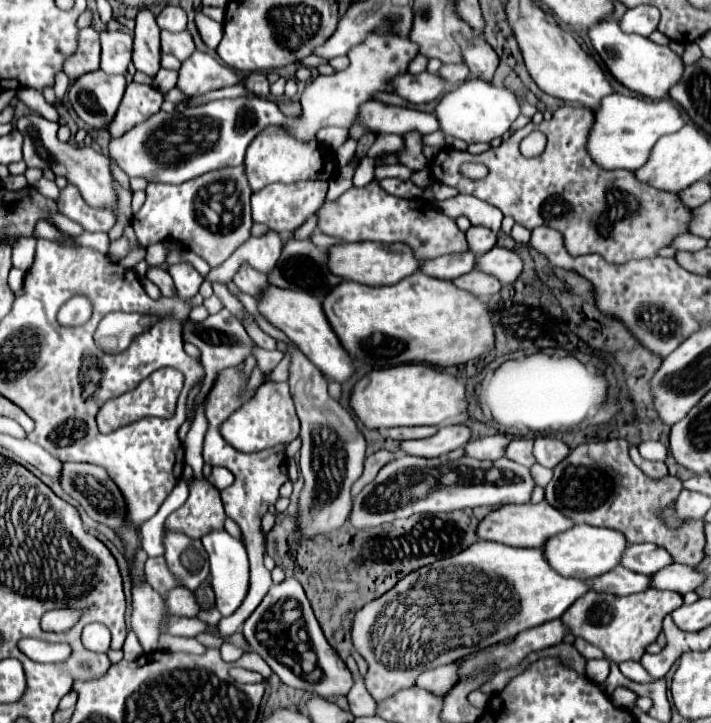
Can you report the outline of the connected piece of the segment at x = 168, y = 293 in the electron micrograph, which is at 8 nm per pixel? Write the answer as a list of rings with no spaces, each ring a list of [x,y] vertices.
[[[149,267],[147,273],[145,273],[145,277],[147,277],[149,281],[153,281],[153,283],[161,289],[161,293],[163,293],[165,297],[173,297],[173,295],[175,295],[173,279],[171,279],[171,275],[169,275],[165,269],[161,269],[161,267]]]

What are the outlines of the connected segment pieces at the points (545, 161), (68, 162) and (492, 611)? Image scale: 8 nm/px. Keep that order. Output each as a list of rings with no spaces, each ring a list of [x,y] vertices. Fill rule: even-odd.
[[[565,105],[553,113],[551,121],[543,121],[541,125],[529,123],[517,129],[509,141],[481,155],[445,147],[431,159],[429,171],[435,181],[457,187],[459,193],[473,195],[501,209],[503,215],[511,215],[527,229],[549,225],[561,231],[565,247],[573,257],[597,253],[613,265],[651,259],[659,249],[669,247],[673,239],[689,233],[693,209],[681,201],[679,193],[659,191],[641,183],[633,171],[601,169],[587,151],[587,135],[593,121],[595,115],[587,107]],[[535,129],[547,135],[545,151],[539,157],[523,157],[519,143]],[[463,163],[481,163],[489,173],[483,179],[469,179],[461,173]]]
[[[25,115],[17,121],[17,129],[23,135],[23,159],[27,167],[37,169],[51,169],[55,175],[63,175],[69,183],[77,185],[83,199],[91,207],[109,207],[115,209],[115,191],[111,187],[113,177],[109,173],[109,157],[103,153],[97,153],[89,147],[75,147],[69,143],[61,143],[57,139],[59,125],[55,121],[47,121],[41,115]]]
[[[477,541],[453,557],[421,567],[417,573],[409,573],[391,591],[357,611],[353,621],[353,645],[369,665],[365,675],[367,691],[375,701],[391,697],[397,689],[411,687],[417,675],[427,669],[455,663],[471,653],[509,641],[525,629],[559,619],[587,591],[589,585],[585,581],[563,577],[549,567],[541,549]]]

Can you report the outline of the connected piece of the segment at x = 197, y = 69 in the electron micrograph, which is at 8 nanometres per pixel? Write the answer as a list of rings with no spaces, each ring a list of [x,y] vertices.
[[[193,51],[193,55],[181,63],[177,87],[187,97],[193,97],[199,93],[207,93],[211,89],[235,85],[239,79],[241,79],[239,73],[231,71],[229,67],[213,59],[209,53]]]

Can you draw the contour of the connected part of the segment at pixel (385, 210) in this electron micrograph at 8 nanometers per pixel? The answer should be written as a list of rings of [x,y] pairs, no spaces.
[[[373,179],[367,187],[351,187],[335,203],[325,203],[319,211],[319,229],[325,235],[339,237],[343,241],[379,241],[379,243],[407,243],[415,249],[419,259],[433,259],[447,253],[467,251],[465,233],[459,231],[453,219],[443,215],[435,205],[429,207],[421,201],[409,201],[385,193]]]

